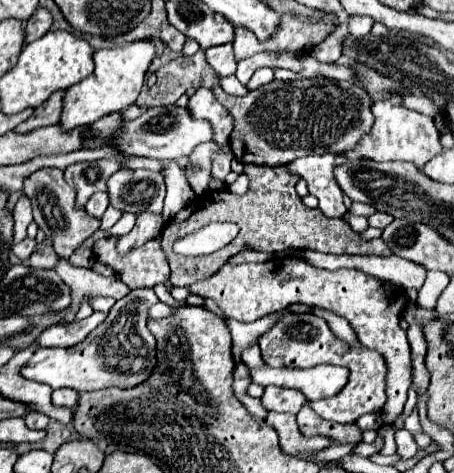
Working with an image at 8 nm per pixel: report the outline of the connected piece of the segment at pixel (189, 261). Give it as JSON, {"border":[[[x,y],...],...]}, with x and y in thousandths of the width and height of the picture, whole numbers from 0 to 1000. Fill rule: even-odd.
{"border":[[[537,351],[537,364],[551,372],[551,397],[542,410],[520,414],[507,402],[458,402],[441,414],[432,414],[410,440],[401,440],[361,482],[357,490],[357,529],[374,554],[374,592],[383,605],[419,605],[436,592],[449,592],[458,584],[467,584],[471,575],[480,575],[498,550],[507,541],[515,541],[520,533],[529,533],[537,520],[542,524],[559,524],[559,529],[577,529],[577,533],[621,533],[630,524],[665,524],[665,529],[700,529],[700,533],[727,533],[727,537],[837,537],[837,541],[863,541],[863,533],[855,529],[850,512],[841,503],[828,507],[797,507],[753,461],[722,461],[709,452],[705,440],[678,440],[665,431],[665,421],[652,410],[650,393],[661,381],[661,372],[630,364],[626,351],[617,355],[595,355],[595,351]],[[463,469],[515,469],[529,478],[529,490],[520,499],[520,507],[511,507],[502,520],[493,520],[489,529],[476,529],[471,537],[454,537],[454,541],[396,541],[379,529],[379,516],[396,503],[405,503],[410,495],[423,495],[432,486],[441,486],[445,478],[463,474]]]}

